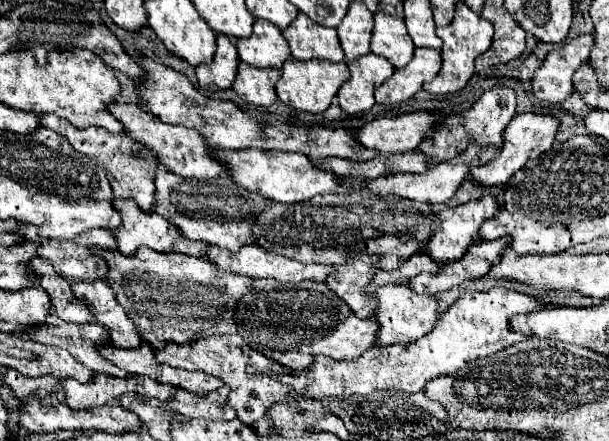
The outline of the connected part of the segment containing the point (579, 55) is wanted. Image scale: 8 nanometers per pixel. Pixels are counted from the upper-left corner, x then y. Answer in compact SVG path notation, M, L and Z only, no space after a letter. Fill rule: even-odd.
M583 34L573 38L559 50L551 50L531 78L531 92L537 100L549 104L561 104L573 92L573 72L589 62L589 52L593 48L593 34Z

